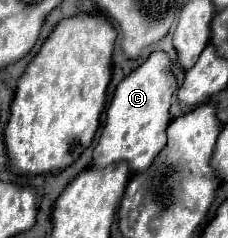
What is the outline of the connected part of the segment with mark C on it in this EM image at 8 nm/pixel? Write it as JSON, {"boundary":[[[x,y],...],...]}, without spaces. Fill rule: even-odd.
{"boundary":[[[155,51],[149,59],[129,73],[115,89],[113,101],[107,109],[107,121],[101,131],[99,143],[93,149],[93,169],[105,169],[111,163],[127,161],[133,173],[143,173],[151,167],[153,159],[167,145],[165,129],[171,123],[169,107],[177,79],[171,73],[171,59],[163,51]]]}

